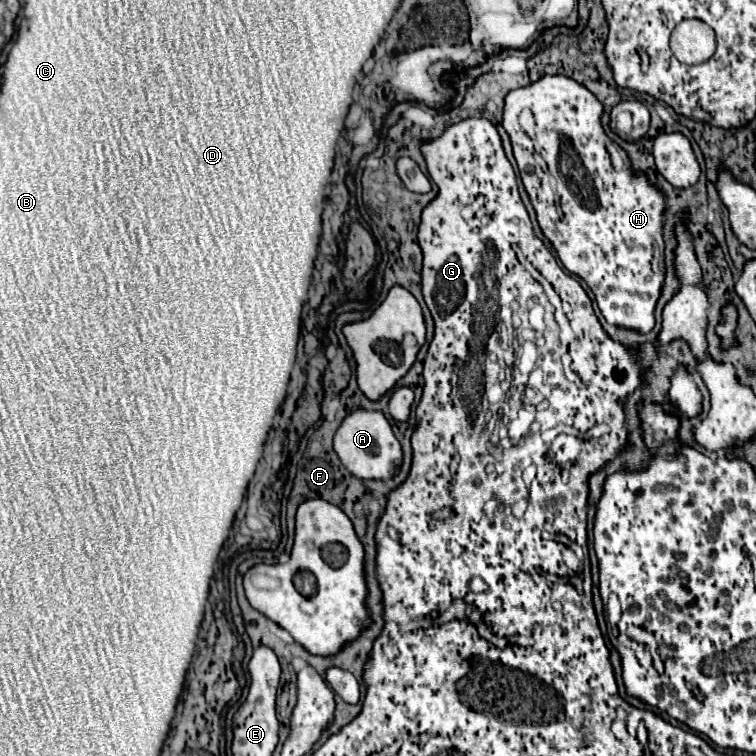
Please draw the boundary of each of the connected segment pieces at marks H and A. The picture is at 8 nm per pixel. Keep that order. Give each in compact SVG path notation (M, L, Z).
M544 75L540 81L528 85L528 87L520 87L508 93L506 97L506 105L504 105L504 129L508 131L510 139L512 139L512 149L514 149L514 157L518 161L518 169L520 169L520 177L522 183L530 195L530 201L536 209L536 219L538 225L544 233L544 237L552 243L554 251L558 253L562 265L572 273L582 277L588 287L592 289L598 309L604 315L604 319L614 325L614 327L622 327L622 329L632 329L638 331L642 335L648 335L654 329L654 309L656 309L656 301L660 299L662 293L662 285L664 285L664 275L666 275L666 265L664 265L664 237L662 237L662 227L664 227L664 211L666 211L666 197L660 191L660 187L656 187L654 183L650 183L648 175L644 171L634 171L628 159L628 153L616 145L606 133L604 127L600 123L600 117L604 113L602 103L594 97L594 93L590 93L584 85L576 83L570 77L564 75Z
M358 409L350 413L334 435L334 451L340 457L342 465L358 479L392 479L396 467L402 465L402 447L394 437L392 427L384 413Z

